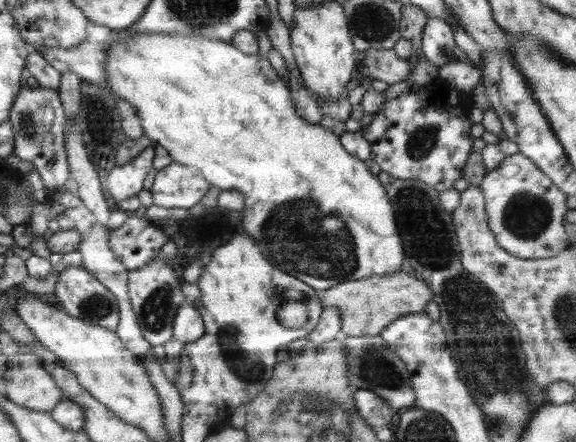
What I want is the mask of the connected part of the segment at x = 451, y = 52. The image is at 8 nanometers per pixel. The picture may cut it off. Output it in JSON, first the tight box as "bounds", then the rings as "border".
{"bounds":[421,19,458,68],"border":[[[431,19],[425,24],[421,47],[427,61],[437,68],[455,62],[458,50],[452,27],[445,20]]]}

